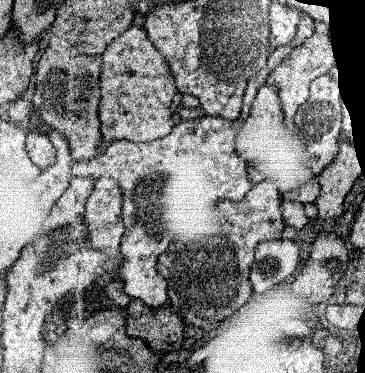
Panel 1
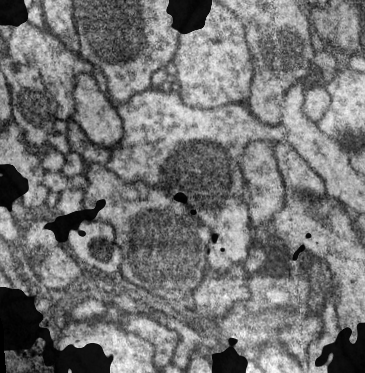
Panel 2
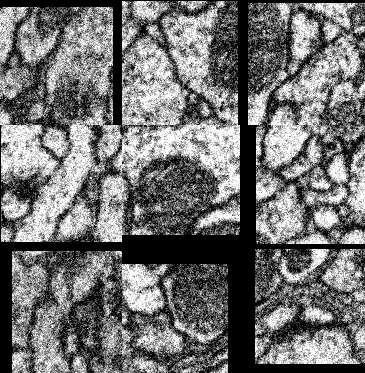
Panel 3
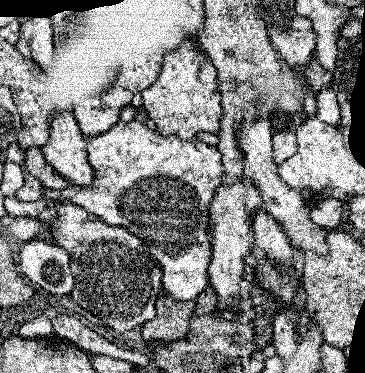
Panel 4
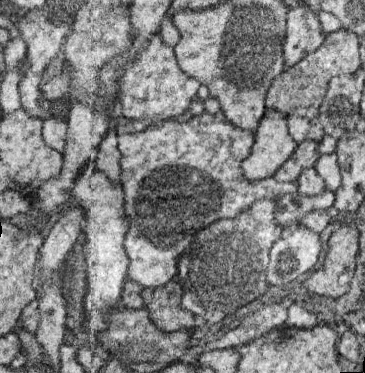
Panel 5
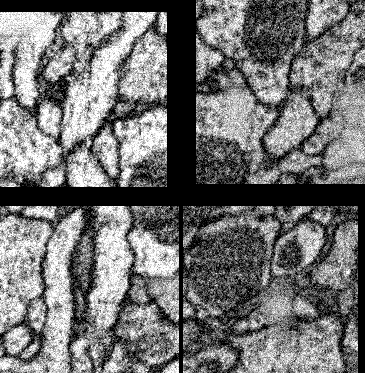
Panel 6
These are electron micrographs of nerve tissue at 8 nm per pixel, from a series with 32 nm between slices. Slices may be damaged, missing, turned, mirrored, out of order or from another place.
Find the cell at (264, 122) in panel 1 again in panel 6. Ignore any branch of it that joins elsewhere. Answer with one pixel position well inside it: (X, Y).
(296, 124)

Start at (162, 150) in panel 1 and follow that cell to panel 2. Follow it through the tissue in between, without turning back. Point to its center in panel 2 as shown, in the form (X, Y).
(194, 153)

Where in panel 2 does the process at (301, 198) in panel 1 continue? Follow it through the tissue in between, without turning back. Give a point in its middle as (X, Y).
(54, 182)

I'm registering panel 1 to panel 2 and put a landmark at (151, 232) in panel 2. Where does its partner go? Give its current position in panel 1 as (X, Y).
(217, 256)

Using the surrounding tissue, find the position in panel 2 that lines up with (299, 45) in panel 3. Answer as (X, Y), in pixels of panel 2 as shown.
(67, 24)

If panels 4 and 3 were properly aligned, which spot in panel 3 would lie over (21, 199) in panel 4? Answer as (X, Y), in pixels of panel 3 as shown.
(330, 188)

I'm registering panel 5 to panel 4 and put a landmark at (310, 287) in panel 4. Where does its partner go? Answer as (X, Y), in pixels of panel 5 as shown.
(27, 277)

